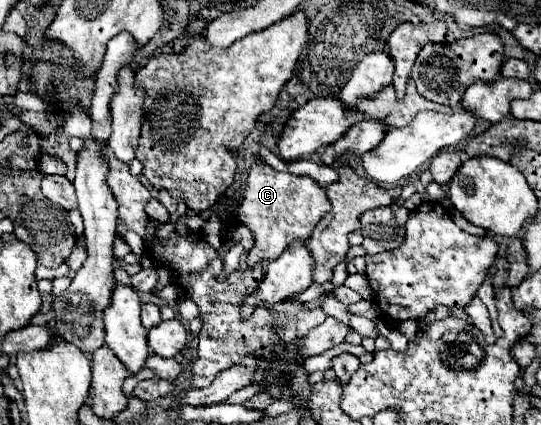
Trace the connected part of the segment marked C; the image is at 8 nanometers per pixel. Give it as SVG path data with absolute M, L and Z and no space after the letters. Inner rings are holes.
M257 161L247 179L245 199L239 205L237 219L253 233L253 249L249 251L247 265L253 269L261 261L277 259L293 241L305 243L321 217L329 213L331 201L325 191L309 177L279 173L269 165Z

